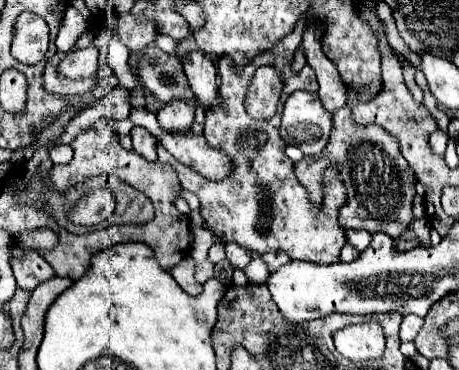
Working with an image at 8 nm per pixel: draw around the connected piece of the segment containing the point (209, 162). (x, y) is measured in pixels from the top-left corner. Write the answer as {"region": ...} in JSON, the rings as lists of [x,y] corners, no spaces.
{"region":[[[132,108],[129,119],[146,128],[181,164],[193,168],[201,176],[209,180],[223,180],[231,172],[229,158],[209,148],[203,136],[197,136],[191,130],[166,132],[160,127],[156,115],[145,108]]]}

